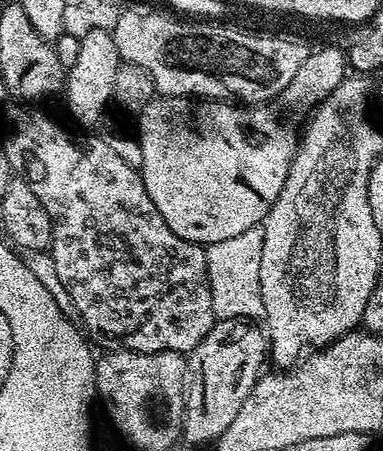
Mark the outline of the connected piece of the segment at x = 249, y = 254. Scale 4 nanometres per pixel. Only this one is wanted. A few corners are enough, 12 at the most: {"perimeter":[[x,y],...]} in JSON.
{"perimeter":[[262,225],[210,243],[216,319],[264,317]]}

